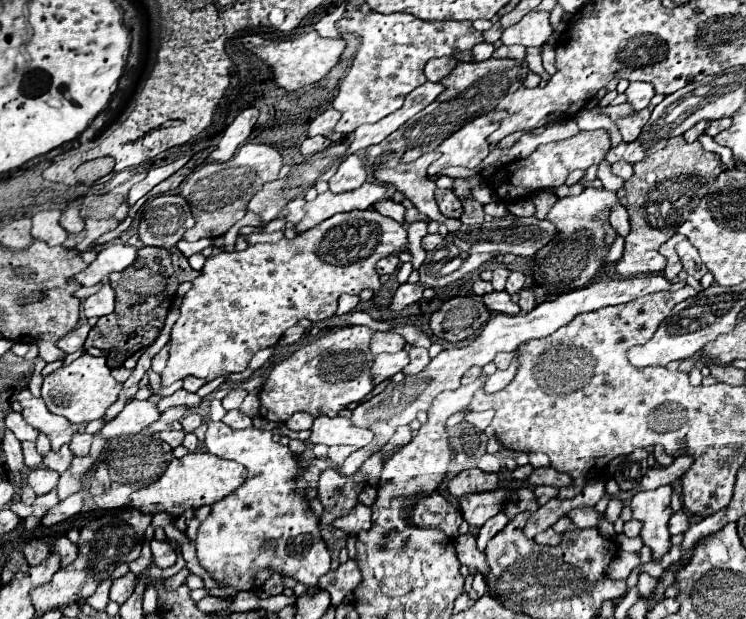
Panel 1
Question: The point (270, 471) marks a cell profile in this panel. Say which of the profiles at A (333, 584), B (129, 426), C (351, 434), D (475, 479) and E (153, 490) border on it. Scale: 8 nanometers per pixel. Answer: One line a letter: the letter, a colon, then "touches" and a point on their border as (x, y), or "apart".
A: touches (322, 577)
B: apart
C: apart
D: apart
E: touches (236, 462)

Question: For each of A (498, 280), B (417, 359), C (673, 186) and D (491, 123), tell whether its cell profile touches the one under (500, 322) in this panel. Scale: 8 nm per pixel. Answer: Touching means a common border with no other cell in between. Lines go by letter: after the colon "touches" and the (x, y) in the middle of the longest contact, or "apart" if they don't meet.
A: apart
B: touches (420, 371)
C: touches (639, 273)
D: apart

